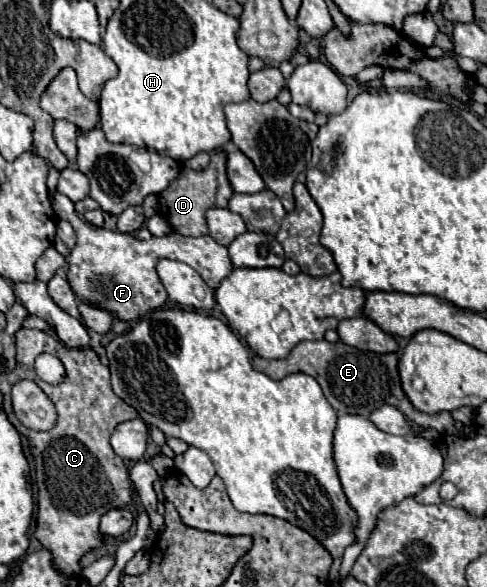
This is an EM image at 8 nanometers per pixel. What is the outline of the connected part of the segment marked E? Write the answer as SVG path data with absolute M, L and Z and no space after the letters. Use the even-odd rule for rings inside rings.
M326 340L316 342L300 342L292 354L284 360L262 360L256 356L252 360L252 366L272 380L282 380L288 374L304 372L316 378L316 382L322 386L328 402L332 404L338 414L360 414L370 416L374 410L378 410L382 404L396 406L406 418L416 422L418 426L432 426L442 434L460 434L468 436L466 430L458 432L454 426L454 420L450 412L438 412L438 414L424 414L418 412L410 400L406 398L402 386L400 386L400 374L398 374L398 354L374 354L374 352L362 352L358 348L352 348L344 342L330 344Z

